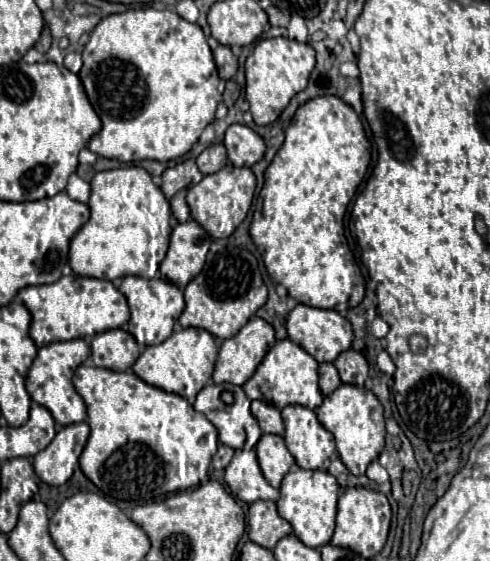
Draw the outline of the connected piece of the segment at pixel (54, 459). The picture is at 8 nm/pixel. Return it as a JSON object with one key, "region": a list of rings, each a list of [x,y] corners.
{"region":[[[87,422],[69,424],[57,432],[51,444],[33,458],[35,474],[49,486],[65,484],[77,466],[83,446],[89,438]]]}

